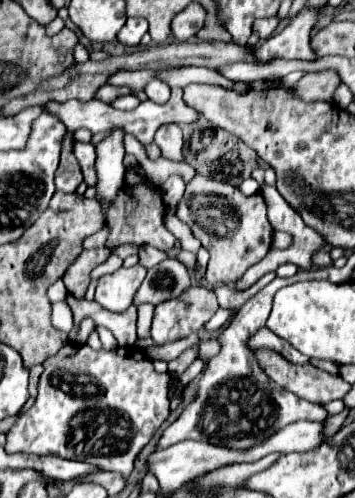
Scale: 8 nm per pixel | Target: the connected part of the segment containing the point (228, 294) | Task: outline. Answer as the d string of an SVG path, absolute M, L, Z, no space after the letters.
M275 272L268 273L264 278L260 278L260 282L256 282L254 286L250 286L248 290L236 290L236 288L230 288L230 286L214 286L214 292L216 292L216 296L218 296L220 308L226 308L226 310L232 312L230 318L226 320L220 329L226 329L230 325L230 322L232 322L232 318L238 314L238 308L240 308L250 296L254 296L262 286L266 286L266 284L276 276Z

